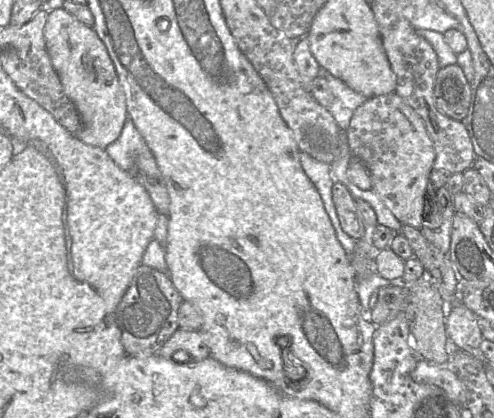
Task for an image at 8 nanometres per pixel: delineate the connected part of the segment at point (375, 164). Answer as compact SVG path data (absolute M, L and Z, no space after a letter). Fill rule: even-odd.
M396 93L368 98L353 113L347 130L352 157L360 160L369 172L371 189L382 203L403 224L420 229L427 219L424 213L426 189L435 159L435 151L424 122Z

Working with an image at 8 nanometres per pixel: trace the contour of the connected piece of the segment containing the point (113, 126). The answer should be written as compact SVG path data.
M63 8L48 12L43 35L51 63L64 92L75 105L81 118L81 129L74 135L88 145L105 149L119 137L128 116L125 95L105 44L93 28L81 23Z

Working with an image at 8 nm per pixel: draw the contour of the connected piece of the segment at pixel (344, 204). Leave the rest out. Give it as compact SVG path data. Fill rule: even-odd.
M335 181L332 187L332 200L343 231L355 240L363 238L366 228L347 187Z

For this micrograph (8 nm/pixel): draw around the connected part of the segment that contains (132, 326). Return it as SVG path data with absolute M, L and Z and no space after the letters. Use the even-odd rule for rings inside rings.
M140 264L115 312L126 355L147 357L157 354L179 328L178 311L182 302L182 296L167 273Z

